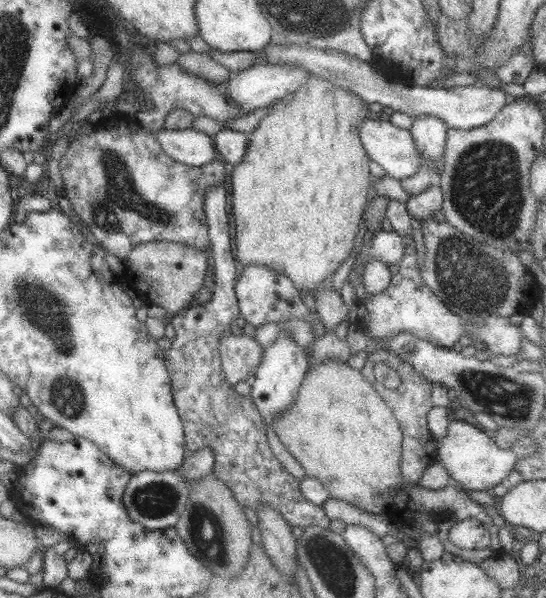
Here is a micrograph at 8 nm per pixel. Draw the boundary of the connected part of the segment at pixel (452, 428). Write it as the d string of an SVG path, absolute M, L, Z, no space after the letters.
M461 414L451 418L445 436L441 440L434 439L434 444L436 461L443 464L451 480L453 479L466 490L490 492L494 485L505 482L518 460L511 450L500 448L495 444L490 433L478 425L470 424L461 417Z

